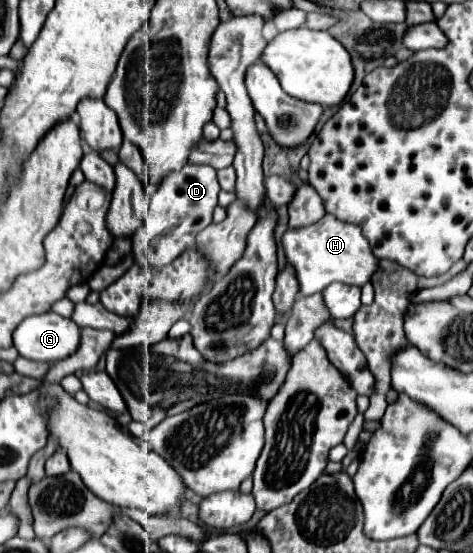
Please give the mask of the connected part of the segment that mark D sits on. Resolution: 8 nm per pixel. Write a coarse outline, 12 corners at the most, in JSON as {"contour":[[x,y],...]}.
{"contour":[[187,164],[149,198],[135,264],[165,268],[217,206],[217,172]]}

